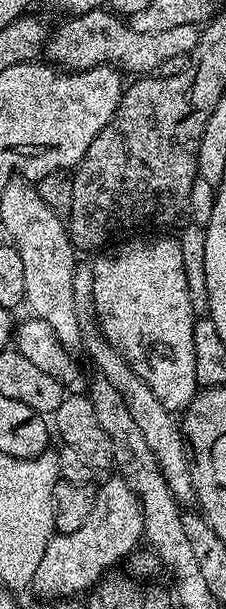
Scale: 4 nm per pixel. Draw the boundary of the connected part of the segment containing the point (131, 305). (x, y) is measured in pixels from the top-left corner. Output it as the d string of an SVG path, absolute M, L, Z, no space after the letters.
M151 234L148 240L127 240L124 244L116 246L112 252L104 251L96 255L93 260L93 302L95 303L96 316L99 319L100 330L104 338L109 341L124 356L125 362L132 367L141 381L153 390L153 394L160 400L162 406L172 414L187 408L197 391L197 362L193 358L193 330L197 319L193 306L189 302L189 282L185 282L185 262L181 258L181 246L178 239L169 237L167 234Z

